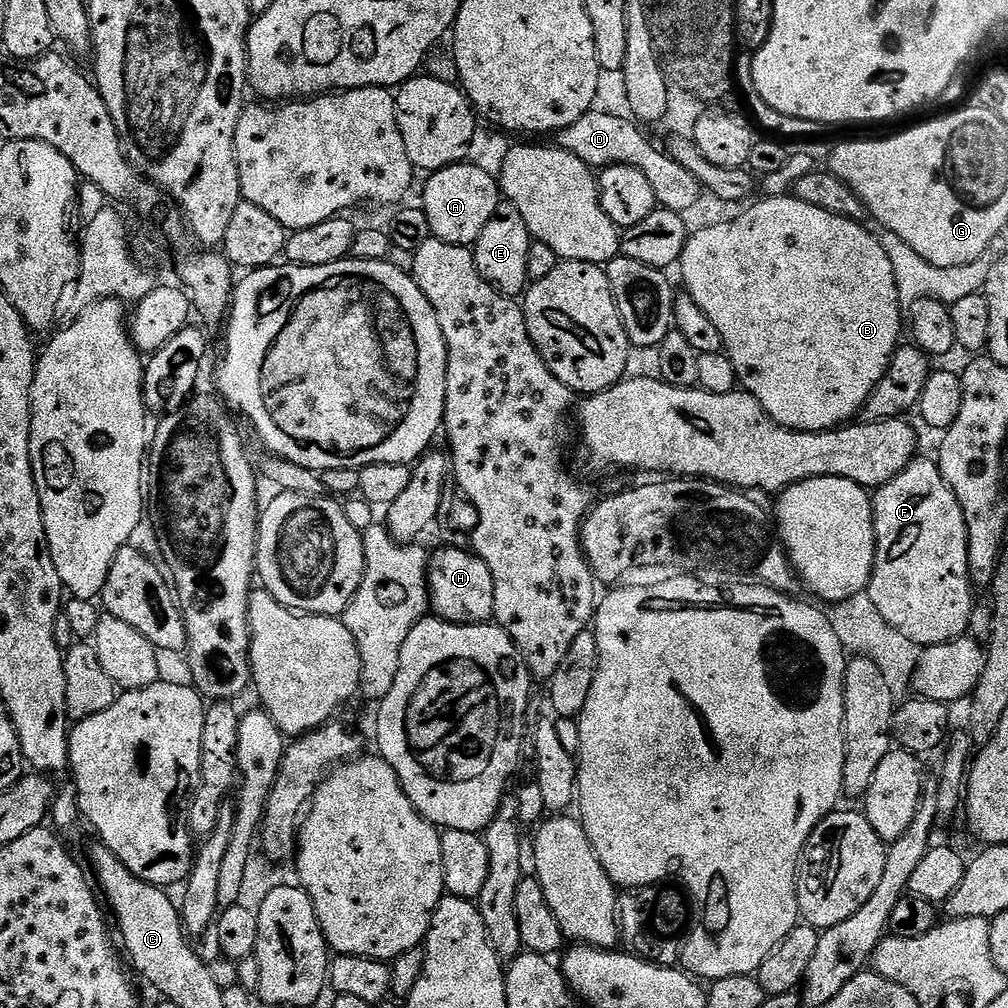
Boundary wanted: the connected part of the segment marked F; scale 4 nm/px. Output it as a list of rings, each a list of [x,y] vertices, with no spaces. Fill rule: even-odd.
[[[917,458],[906,466],[906,470],[902,470],[902,474],[895,476],[890,483],[875,489],[874,515],[876,517],[876,565],[872,568],[872,580],[867,586],[866,595],[874,602],[878,614],[882,614],[882,618],[886,618],[886,622],[890,622],[890,626],[897,628],[903,636],[910,638],[910,642],[914,642],[919,646],[955,642],[959,636],[965,635],[969,631],[972,623],[972,606],[974,603],[972,591],[974,591],[974,585],[968,574],[966,518],[962,514],[962,506],[958,506],[958,498],[954,494],[954,490],[950,490],[946,478],[942,478],[939,463],[936,460]]]

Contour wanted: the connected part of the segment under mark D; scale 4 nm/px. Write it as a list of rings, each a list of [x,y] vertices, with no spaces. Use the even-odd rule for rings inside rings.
[[[599,110],[590,111],[582,118],[578,118],[578,122],[555,133],[555,147],[574,154],[574,158],[586,162],[593,170],[613,168],[616,164],[629,164],[642,170],[650,186],[654,186],[656,203],[659,207],[671,212],[688,214],[688,211],[699,202],[700,196],[702,197],[698,178],[694,178],[694,174],[690,174],[690,170],[686,170],[686,166],[679,164],[665,149],[663,152],[662,149],[655,148],[644,133],[647,131],[635,119],[625,116],[615,116],[612,112]]]

